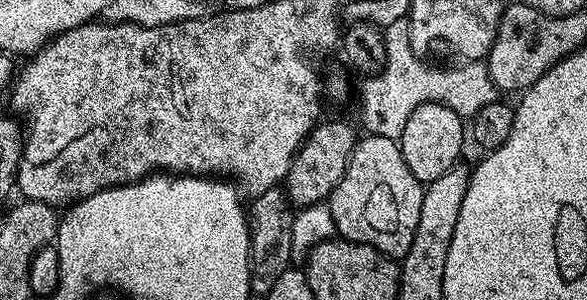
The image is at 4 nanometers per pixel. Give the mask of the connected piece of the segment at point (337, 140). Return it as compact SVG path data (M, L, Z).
M327 120L316 124L295 153L293 162L287 171L285 191L287 199L296 209L307 208L310 204L324 203L334 188L339 185L345 170L349 166L349 158L357 143L355 128L343 120Z

